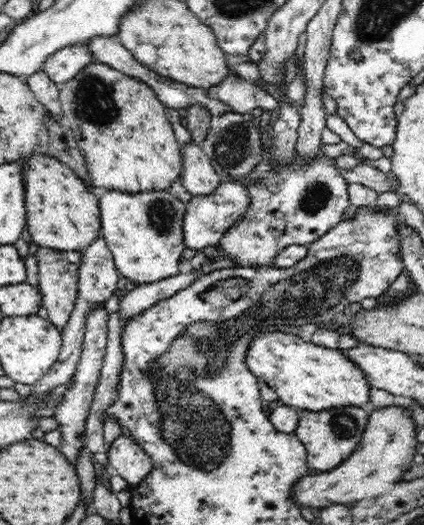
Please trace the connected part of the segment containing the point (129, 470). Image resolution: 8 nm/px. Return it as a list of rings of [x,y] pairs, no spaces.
[[[120,435],[107,445],[107,468],[120,475],[130,488],[147,479],[152,471],[152,458],[130,437]]]

